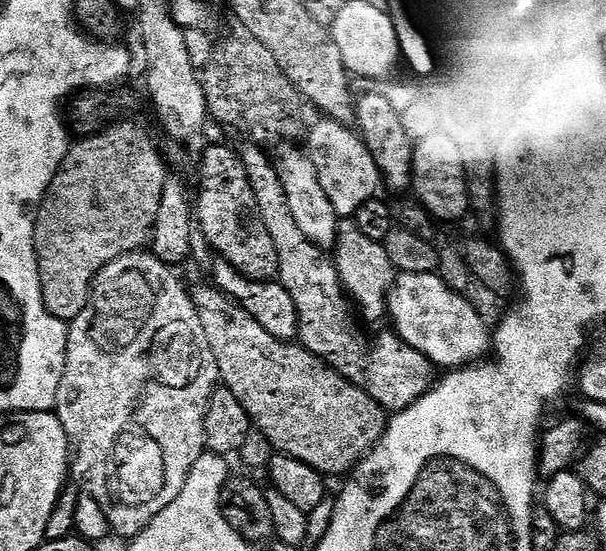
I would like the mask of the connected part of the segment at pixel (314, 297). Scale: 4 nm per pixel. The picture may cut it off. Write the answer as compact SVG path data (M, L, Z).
M247 142L244 145L237 148L238 160L246 170L248 185L254 194L254 210L258 212L258 220L276 247L277 282L284 285L296 305L297 342L317 359L327 363L330 370L337 371L349 383L364 389L364 393L368 393L368 397L378 402L387 413L408 409L430 392L436 382L436 367L428 356L406 344L393 330L387 329L371 343L366 340L365 333L358 328L359 320L352 310L351 300L342 290L342 282L331 256L307 239L294 223L272 159L270 163L269 157L262 152L265 150L257 144Z

